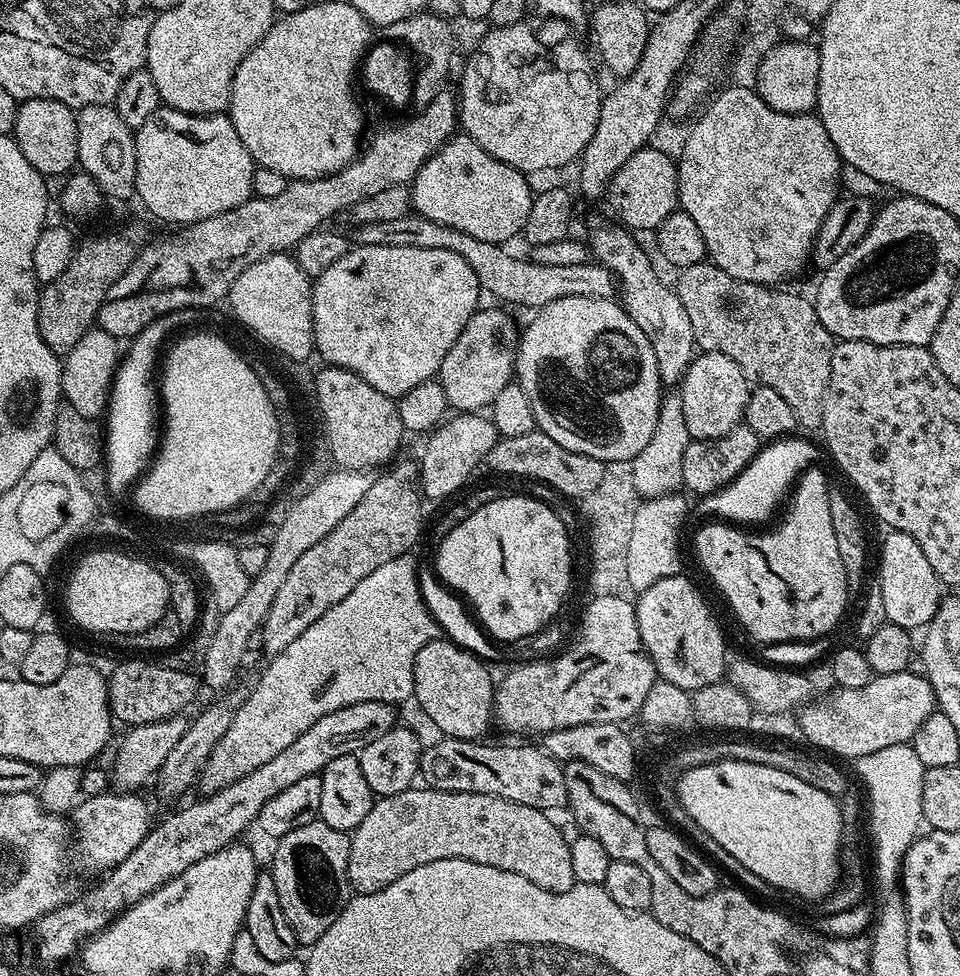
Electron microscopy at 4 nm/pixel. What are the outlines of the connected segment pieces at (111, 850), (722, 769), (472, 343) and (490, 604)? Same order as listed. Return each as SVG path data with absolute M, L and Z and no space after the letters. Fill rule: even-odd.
M109 790L100 796L83 797L70 812L74 836L80 839L80 864L88 872L107 873L131 854L153 827L152 812L136 792ZM72 818L72 820L71 820Z
M723 760L687 768L679 776L676 792L687 814L714 841L718 842L746 870L764 878L781 893L801 896L804 900L819 902L841 883L840 835L843 832L841 805L837 797L802 782L795 772L774 770L754 762Z
M481 307L466 322L458 342L450 346L450 354L442 358L438 379L442 390L446 390L449 405L457 413L479 413L487 409L498 398L502 386L513 383L516 370L516 350L518 347L518 328L503 312L505 309Z
M497 495L496 499L486 502L466 522L458 522L450 534L446 534L439 541L440 549L436 552L436 562L434 569L436 575L452 590L459 594L470 605L475 619L482 625L484 632L488 634L493 641L500 640L520 640L523 636L532 636L539 628L544 628L556 616L556 611L564 604L564 595L568 592L568 587L572 584L572 544L568 541L568 532L564 529L564 524L560 521L560 516L548 504L543 504L540 500L535 500L532 496L504 496Z

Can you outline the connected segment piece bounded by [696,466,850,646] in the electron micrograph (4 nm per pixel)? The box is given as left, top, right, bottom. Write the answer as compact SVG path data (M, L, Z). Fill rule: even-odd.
M811 466L805 469L796 480L791 489L790 498L792 501L788 504L788 509L784 512L784 517L780 520L777 528L772 528L769 532L743 532L745 530L740 526L733 526L728 522L708 522L696 532L696 556L700 559L700 564L704 567L706 575L712 579L712 584L718 591L724 595L724 600L728 603L730 611L736 615L736 620L753 636L756 640L761 640L761 645L784 644L788 640L797 638L824 638L829 634L828 631L839 622L844 616L844 607L848 604L850 593L848 590L848 579L842 566L842 558L838 554L838 538L834 534L834 522L830 518L830 485L828 485L828 476L819 466Z

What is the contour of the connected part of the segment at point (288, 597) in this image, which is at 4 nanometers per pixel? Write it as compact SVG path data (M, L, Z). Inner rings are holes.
M415 463L395 464L387 469L388 476L377 475L374 486L370 486L362 502L358 502L318 546L310 546L310 550L301 554L290 569L260 630L263 651L268 652L267 655L280 653L303 630L314 626L330 606L338 606L338 602L342 602L366 574L378 570L382 562L413 551L420 536L422 493L418 487L418 468Z

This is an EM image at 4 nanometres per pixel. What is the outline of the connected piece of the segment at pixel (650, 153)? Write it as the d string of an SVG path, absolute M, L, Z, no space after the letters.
M645 146L637 150L633 156L614 174L608 184L606 201L616 211L621 225L637 233L655 230L670 213L677 211L680 195L680 177L678 164L664 152L659 152L653 146Z

